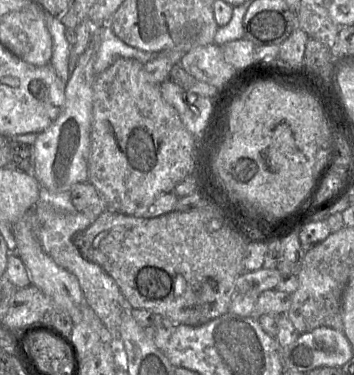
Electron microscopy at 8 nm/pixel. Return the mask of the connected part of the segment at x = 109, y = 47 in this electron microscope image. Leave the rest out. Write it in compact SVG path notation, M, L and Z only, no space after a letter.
M110 24L102 30L101 42L93 55L93 71L97 75L120 58L133 58L146 64L157 53L150 53L125 44L113 32Z

